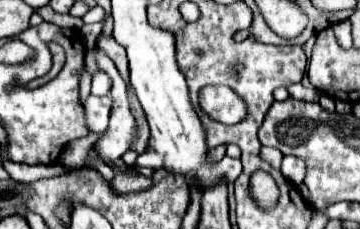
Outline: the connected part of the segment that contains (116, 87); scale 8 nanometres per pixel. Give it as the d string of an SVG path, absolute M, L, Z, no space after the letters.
M98 51L96 63L112 79L110 97L114 105L112 105L110 125L94 145L94 151L102 157L102 161L106 161L106 159L118 159L130 149L130 145L136 141L136 135L138 135L138 123L130 109L128 85L120 77L116 65L112 61L106 61L106 55L102 51Z

